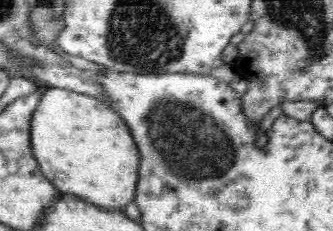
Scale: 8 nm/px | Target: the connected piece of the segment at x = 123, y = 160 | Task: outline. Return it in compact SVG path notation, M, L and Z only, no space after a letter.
M51 86L43 90L29 132L34 158L58 193L70 193L118 212L124 212L125 206L135 201L141 161L139 149L127 121L106 102L76 90Z

